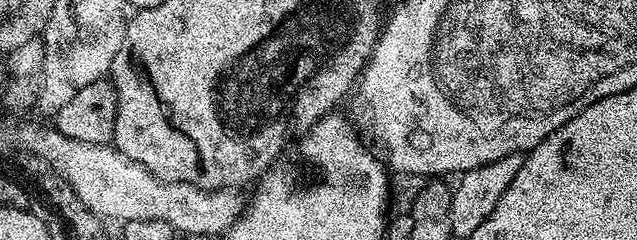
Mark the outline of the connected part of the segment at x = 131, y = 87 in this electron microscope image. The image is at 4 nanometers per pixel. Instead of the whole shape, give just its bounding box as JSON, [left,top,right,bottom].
[109,36,195,178]

